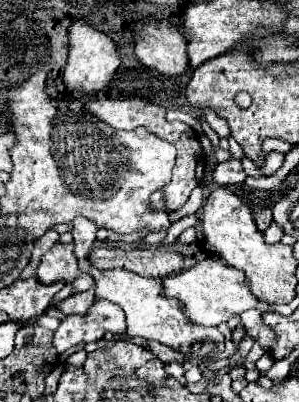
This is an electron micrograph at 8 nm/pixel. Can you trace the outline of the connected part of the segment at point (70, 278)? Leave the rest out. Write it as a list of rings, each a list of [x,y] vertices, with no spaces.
[[[57,242],[41,260],[37,268],[37,280],[43,284],[53,284],[63,280],[65,284],[73,286],[73,294],[85,292],[93,286],[93,276],[83,274],[79,270],[77,258],[73,254],[73,242],[61,244]]]

